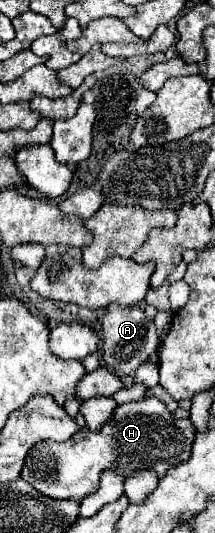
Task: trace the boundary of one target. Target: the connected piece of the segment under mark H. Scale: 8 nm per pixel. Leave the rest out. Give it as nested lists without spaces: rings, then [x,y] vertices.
[[[148,396],[144,400],[118,405],[112,419],[98,432],[82,428],[66,442],[38,442],[29,451],[20,478],[50,498],[80,502],[98,490],[98,480],[104,470],[132,476],[146,468],[154,470],[156,476],[162,478],[172,466],[190,458],[195,434],[196,428],[190,418],[177,419],[172,412],[162,412],[160,400],[156,396]]]

